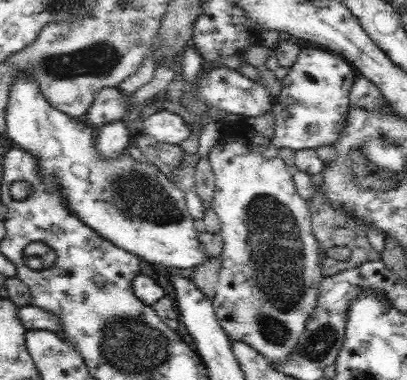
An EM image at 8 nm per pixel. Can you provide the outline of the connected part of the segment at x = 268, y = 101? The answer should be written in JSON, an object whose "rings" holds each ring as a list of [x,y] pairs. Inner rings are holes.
{"rings":[[[221,66],[212,70],[205,70],[198,75],[200,79],[199,98],[205,100],[205,104],[227,113],[238,114],[240,117],[257,117],[263,113],[270,113],[273,109],[275,97],[260,80],[251,80],[245,77],[238,69],[227,68]]]}

